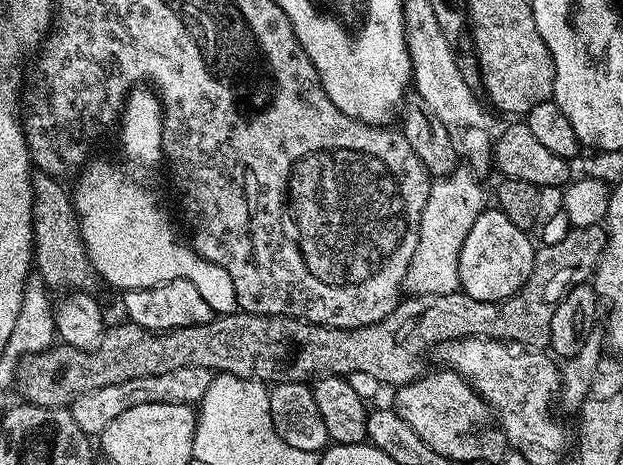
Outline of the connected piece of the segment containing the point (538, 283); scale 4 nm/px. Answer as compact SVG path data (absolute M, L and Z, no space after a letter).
M602 226L571 227L568 235L560 237L556 243L548 247L540 246L535 252L531 276L515 295L502 299L500 303L493 301L477 301L464 295L462 290L448 295L416 295L404 298L389 317L380 323L368 327L358 327L352 331L343 331L340 327L322 327L316 323L304 323L301 319L293 319L285 315L250 315L248 311L238 310L233 315L221 315L205 325L182 327L176 331L156 333L130 321L122 321L116 327L108 326L103 332L103 339L94 351L82 351L66 345L52 346L50 351L42 351L31 355L19 364L17 391L29 403L38 407L70 408L77 397L85 393L93 393L93 389L105 389L105 385L121 385L125 381L133 381L137 377L157 377L157 373L173 373L173 369L205 369L212 373L236 375L246 379L257 379L276 383L294 383L310 377L325 375L341 375L349 373L370 373L377 377L380 385L391 386L391 389L404 387L420 379L428 370L423 358L430 347L438 348L451 339L468 339L470 335L482 335L484 339L502 339L508 343L522 343L532 349L543 349L550 344L551 326L553 325L553 309L561 301L565 292L576 283L586 283L592 278L599 266L599 259L607 244L607 232Z

